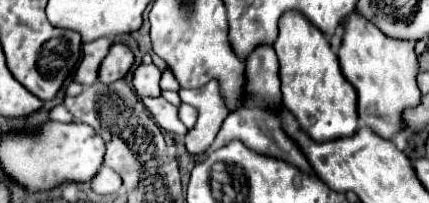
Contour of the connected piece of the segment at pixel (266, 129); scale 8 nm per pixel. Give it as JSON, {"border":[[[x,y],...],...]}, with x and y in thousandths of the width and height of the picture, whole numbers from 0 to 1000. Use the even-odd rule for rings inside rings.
{"border":[[[604,217],[585,266],[576,266],[576,443],[580,443],[580,493],[562,512],[562,532],[543,562],[534,562],[497,700],[497,719],[485,734],[483,754],[524,709],[534,709],[538,690],[562,690],[566,709],[576,709],[576,729],[604,749],[604,759],[622,759],[636,778],[655,778],[702,837],[711,837],[716,857],[725,847],[720,798],[711,788],[711,768],[702,759],[702,739],[692,729],[692,709],[683,709],[683,690],[669,690],[664,650],[650,631],[650,581],[641,581],[636,532],[650,522],[655,502],[655,443],[650,443],[650,315],[646,315],[646,276],[632,217]]]}

